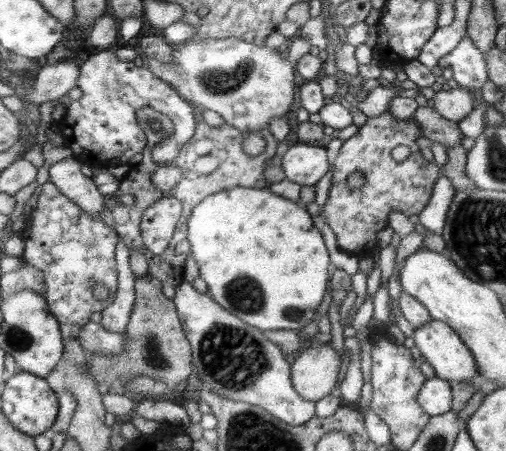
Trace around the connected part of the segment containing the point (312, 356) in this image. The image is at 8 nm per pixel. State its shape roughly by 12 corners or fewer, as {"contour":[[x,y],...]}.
{"contour":[[312,347],[293,358],[291,383],[307,401],[331,394],[346,357]]}

